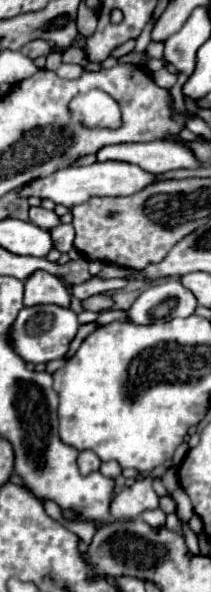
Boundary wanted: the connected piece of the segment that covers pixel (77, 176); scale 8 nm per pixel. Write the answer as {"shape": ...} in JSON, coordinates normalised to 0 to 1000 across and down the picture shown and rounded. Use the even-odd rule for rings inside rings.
{"shape":[[[455,274],[436,280],[341,280],[341,284],[294,284],[265,287],[246,297],[218,301],[180,301],[152,304],[142,311],[104,314],[85,321],[95,334],[142,334],[142,331],[180,331],[199,338],[246,338],[256,345],[303,345],[313,351],[370,348],[389,341],[417,341],[436,331],[616,331],[664,324],[664,318],[682,318],[682,311],[720,311],[739,307],[739,297],[711,291],[682,291],[673,284],[607,277],[607,274]]]}

